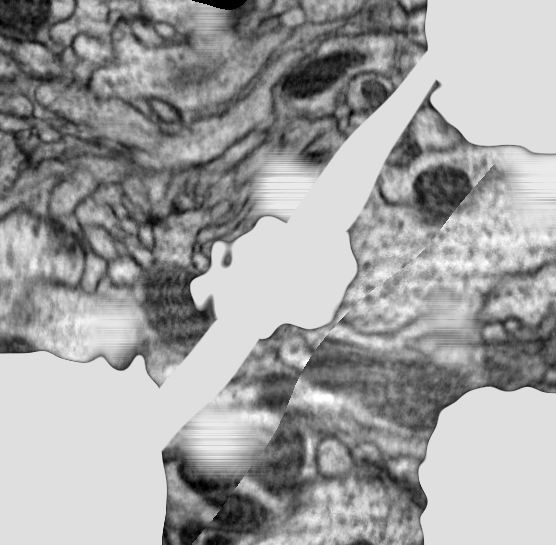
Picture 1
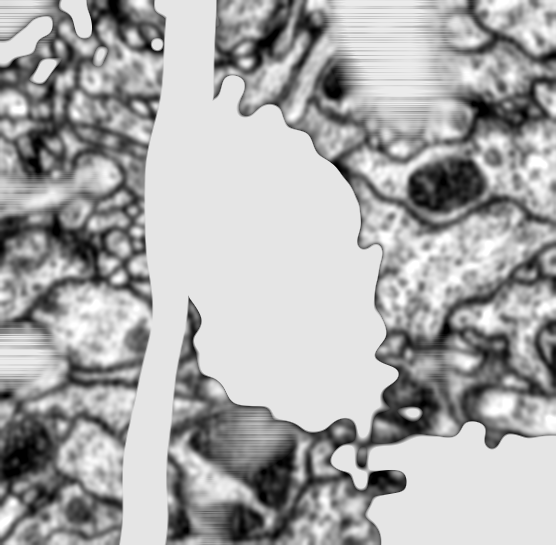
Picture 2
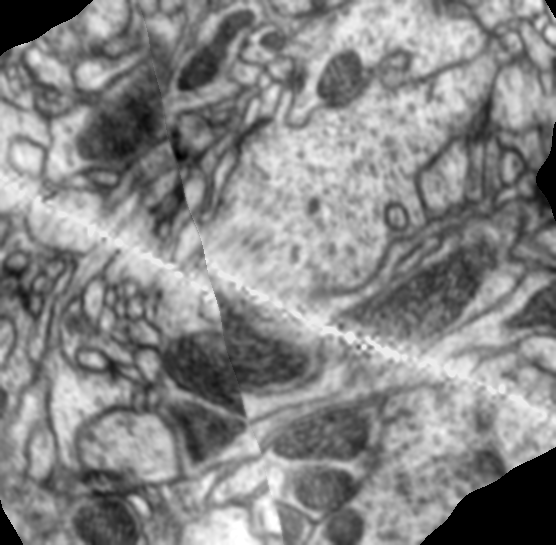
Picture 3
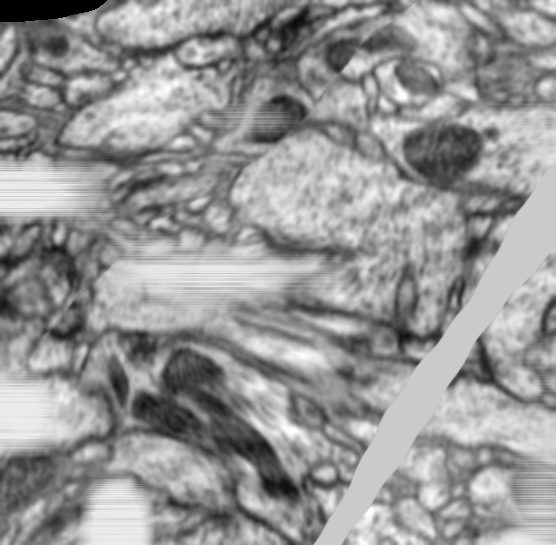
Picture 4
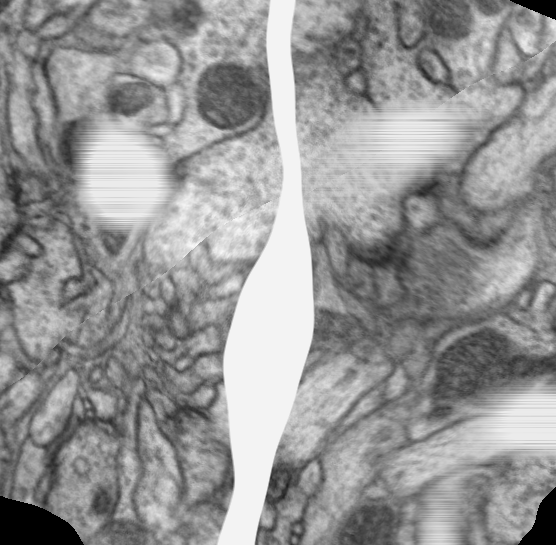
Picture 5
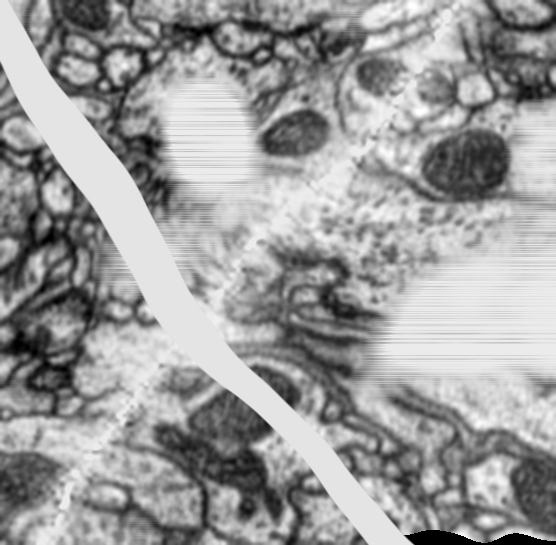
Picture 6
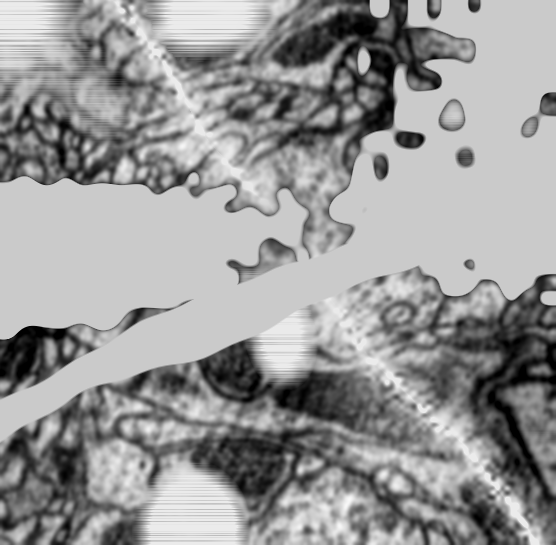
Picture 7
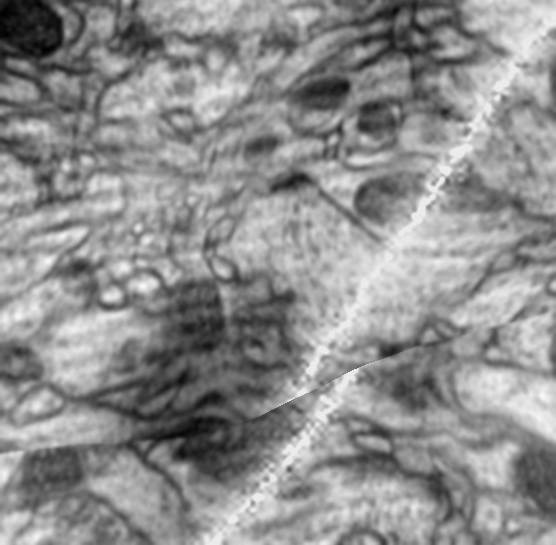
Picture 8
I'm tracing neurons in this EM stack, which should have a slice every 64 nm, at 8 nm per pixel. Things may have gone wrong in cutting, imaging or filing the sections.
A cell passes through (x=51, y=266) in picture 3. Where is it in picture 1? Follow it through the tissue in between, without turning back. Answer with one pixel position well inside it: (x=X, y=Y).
(x=82, y=132)

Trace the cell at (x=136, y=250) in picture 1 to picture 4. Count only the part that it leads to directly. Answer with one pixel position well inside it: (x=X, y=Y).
(x=191, y=244)

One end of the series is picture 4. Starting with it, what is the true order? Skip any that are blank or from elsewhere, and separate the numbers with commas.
4, 6, 5, 8, 2, 1, 7, 3

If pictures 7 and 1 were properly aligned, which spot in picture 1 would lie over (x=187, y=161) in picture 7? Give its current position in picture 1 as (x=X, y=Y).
(x=158, y=203)

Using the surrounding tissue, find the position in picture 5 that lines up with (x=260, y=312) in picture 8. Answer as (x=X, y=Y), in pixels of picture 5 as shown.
(x=339, y=270)

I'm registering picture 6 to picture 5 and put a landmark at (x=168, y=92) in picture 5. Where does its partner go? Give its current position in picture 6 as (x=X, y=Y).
(x=447, y=110)

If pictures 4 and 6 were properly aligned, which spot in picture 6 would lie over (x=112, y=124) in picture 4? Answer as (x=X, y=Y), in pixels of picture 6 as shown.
(x=152, y=111)

